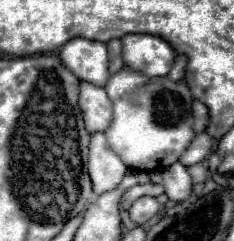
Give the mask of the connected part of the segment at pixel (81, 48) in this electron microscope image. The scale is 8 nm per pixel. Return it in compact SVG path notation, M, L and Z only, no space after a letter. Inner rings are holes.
M72 39L60 49L64 65L82 81L104 85L108 73L108 49L106 43L90 39Z

